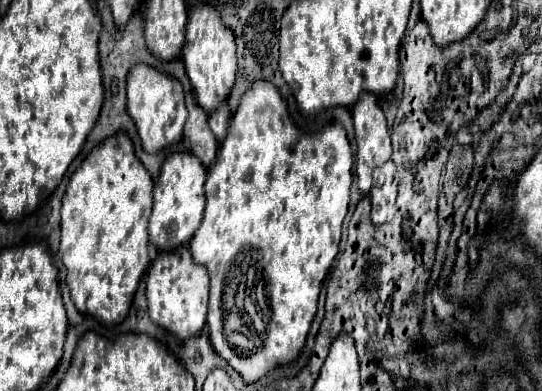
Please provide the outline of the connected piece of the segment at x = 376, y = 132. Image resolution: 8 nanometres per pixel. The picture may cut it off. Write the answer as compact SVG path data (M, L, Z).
M369 92L361 94L359 102L351 108L353 122L355 122L355 132L357 132L357 180L359 180L359 190L363 194L369 194L373 188L373 170L387 162L391 158L391 138L389 138L389 128L383 110L377 104L377 98Z

